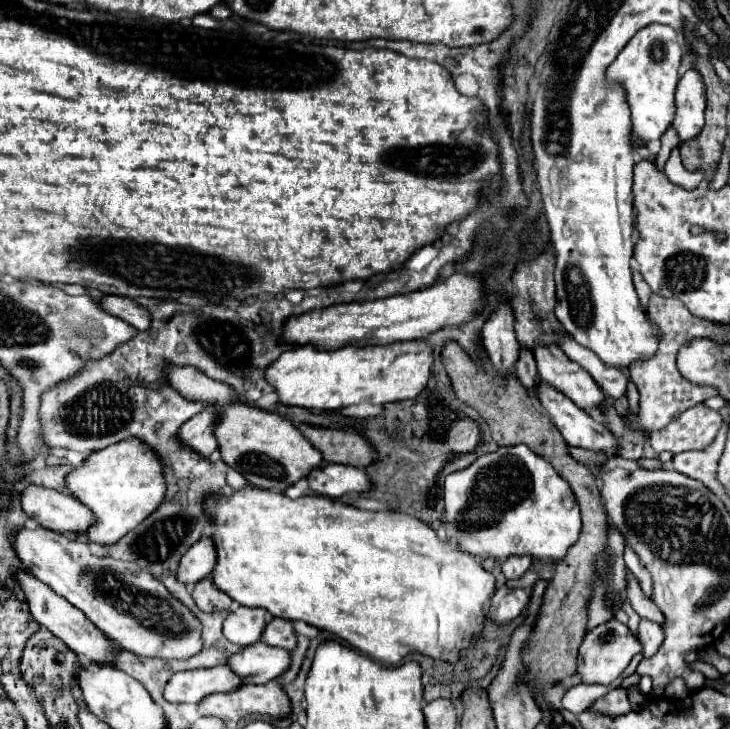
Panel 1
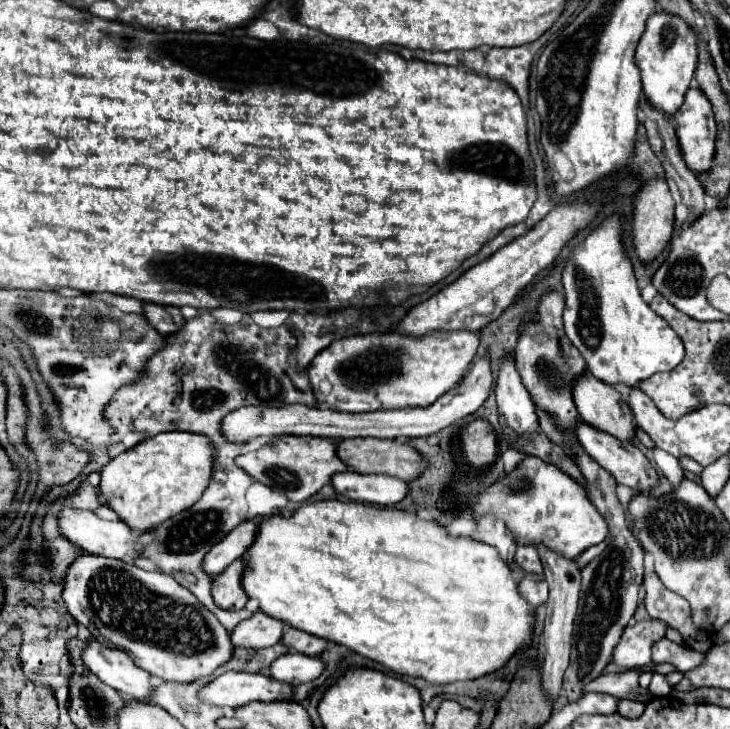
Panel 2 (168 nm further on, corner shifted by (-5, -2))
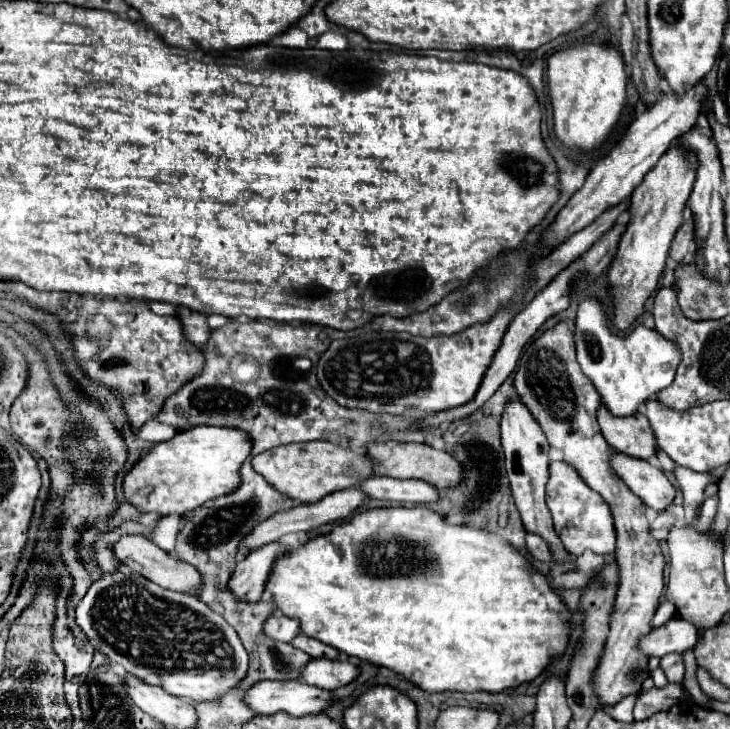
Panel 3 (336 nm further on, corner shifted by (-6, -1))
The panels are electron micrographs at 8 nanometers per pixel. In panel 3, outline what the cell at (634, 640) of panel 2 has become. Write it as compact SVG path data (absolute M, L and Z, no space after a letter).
M672 617L662 627L652 629L640 639L640 651L648 657L664 657L668 653L684 653L694 649L702 639L698 627L680 617Z

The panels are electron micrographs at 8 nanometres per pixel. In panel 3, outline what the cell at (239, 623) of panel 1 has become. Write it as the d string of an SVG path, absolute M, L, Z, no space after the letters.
M272 615L266 623L264 623L264 631L276 639L276 641L286 641L290 643L294 637L300 635L300 621L298 619L290 619L290 617L276 617Z

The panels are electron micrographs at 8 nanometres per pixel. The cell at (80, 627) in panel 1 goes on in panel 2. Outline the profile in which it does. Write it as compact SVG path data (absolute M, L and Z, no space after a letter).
M91 636L83 648L83 662L93 674L111 688L119 690L125 698L151 700L149 672L135 666L123 650L109 650L109 646L101 646L101 642Z

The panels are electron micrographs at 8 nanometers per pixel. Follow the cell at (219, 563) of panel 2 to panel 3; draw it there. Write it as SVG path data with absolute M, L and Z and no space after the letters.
M350 487L346 491L336 491L336 493L330 493L328 497L320 499L318 503L308 503L308 505L296 505L292 509L286 509L286 511L280 511L276 515L272 515L270 519L262 521L256 525L256 529L242 539L242 549L246 551L252 551L254 547L262 547L266 543L272 543L272 541L278 541L282 535L288 535L288 533L308 533L312 529L318 529L320 525L326 525L326 523L334 523L334 521L340 521L340 519L346 519L352 511L356 511L358 507L362 507L362 503L366 501L366 493L362 493L362 489L358 487Z

